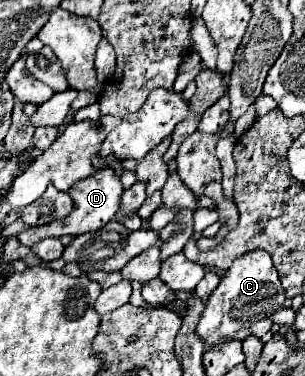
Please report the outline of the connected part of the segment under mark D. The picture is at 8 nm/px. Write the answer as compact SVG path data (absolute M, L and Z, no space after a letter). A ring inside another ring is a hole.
M100 169L96 171L94 175L78 181L76 185L72 185L72 189L68 191L68 195L72 197L74 201L74 211L62 219L62 221L52 221L50 225L42 225L42 227L26 227L24 231L20 231L16 235L16 239L26 245L26 247L32 247L36 241L40 239L46 239L46 237L60 237L60 235L82 235L82 233L94 233L98 231L100 227L104 227L118 211L118 203L120 203L120 197L122 197L122 183L120 183L120 177L116 175L114 169Z

